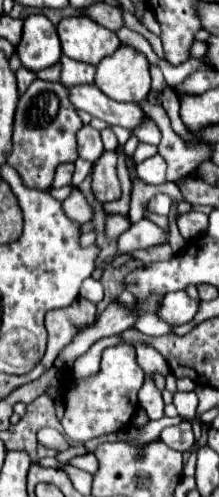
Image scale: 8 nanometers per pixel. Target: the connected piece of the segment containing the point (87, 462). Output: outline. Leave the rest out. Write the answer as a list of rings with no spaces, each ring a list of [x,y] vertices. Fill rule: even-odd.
[[[75,456],[76,458],[72,464],[74,466],[78,466],[78,468],[82,468],[86,472],[90,474],[96,474],[96,470],[98,470],[98,462],[96,462],[96,456]]]

